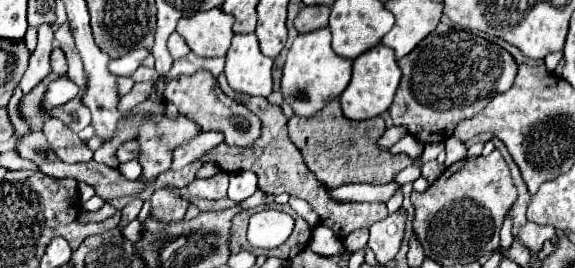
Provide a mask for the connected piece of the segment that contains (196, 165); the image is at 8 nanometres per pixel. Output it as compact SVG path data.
M196 161L177 171L160 174L155 181L155 190L165 188L168 185L174 185L180 189L185 187L196 179L196 172L202 165L201 161Z

